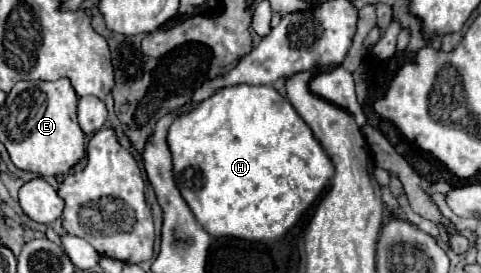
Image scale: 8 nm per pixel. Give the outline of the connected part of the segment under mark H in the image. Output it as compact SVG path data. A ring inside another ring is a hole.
M237 84L237 86L217 90L211 98L201 102L195 110L173 120L173 124L169 126L169 148L173 154L173 174L175 174L177 188L181 190L189 208L193 210L197 222L213 236L233 236L233 238L241 238L241 240L249 240L249 242L277 240L295 226L295 222L321 196L321 192L327 188L329 180L333 178L333 162L329 160L329 156L325 156L325 150L321 148L321 144L317 144L317 138L313 136L311 128L305 124L305 120L301 120L301 116L295 112L291 102L285 96L281 96L273 86Z

